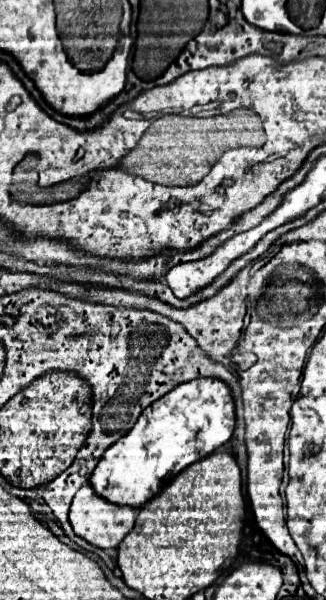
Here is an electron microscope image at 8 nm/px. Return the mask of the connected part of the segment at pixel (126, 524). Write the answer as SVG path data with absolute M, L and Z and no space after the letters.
M84 483L78 493L72 499L70 505L70 523L76 535L80 535L82 539L86 539L88 543L92 543L94 547L102 547L102 549L110 549L110 547L118 547L120 541L128 535L128 531L134 527L134 519L136 519L138 509L128 507L128 505L114 505L110 501L106 501L104 497L100 497L90 483Z

